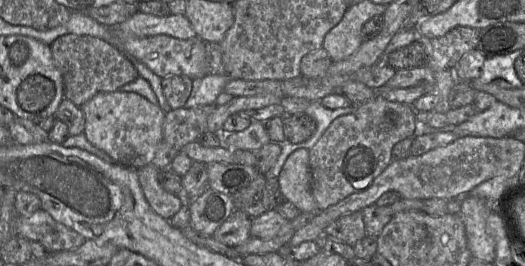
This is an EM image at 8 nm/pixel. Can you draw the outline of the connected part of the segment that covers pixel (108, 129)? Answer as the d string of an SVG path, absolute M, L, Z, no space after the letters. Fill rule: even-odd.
M101 92L84 103L81 107L85 116L84 134L96 148L108 154L115 164L139 169L152 163L163 136L165 112L143 96L130 92Z

